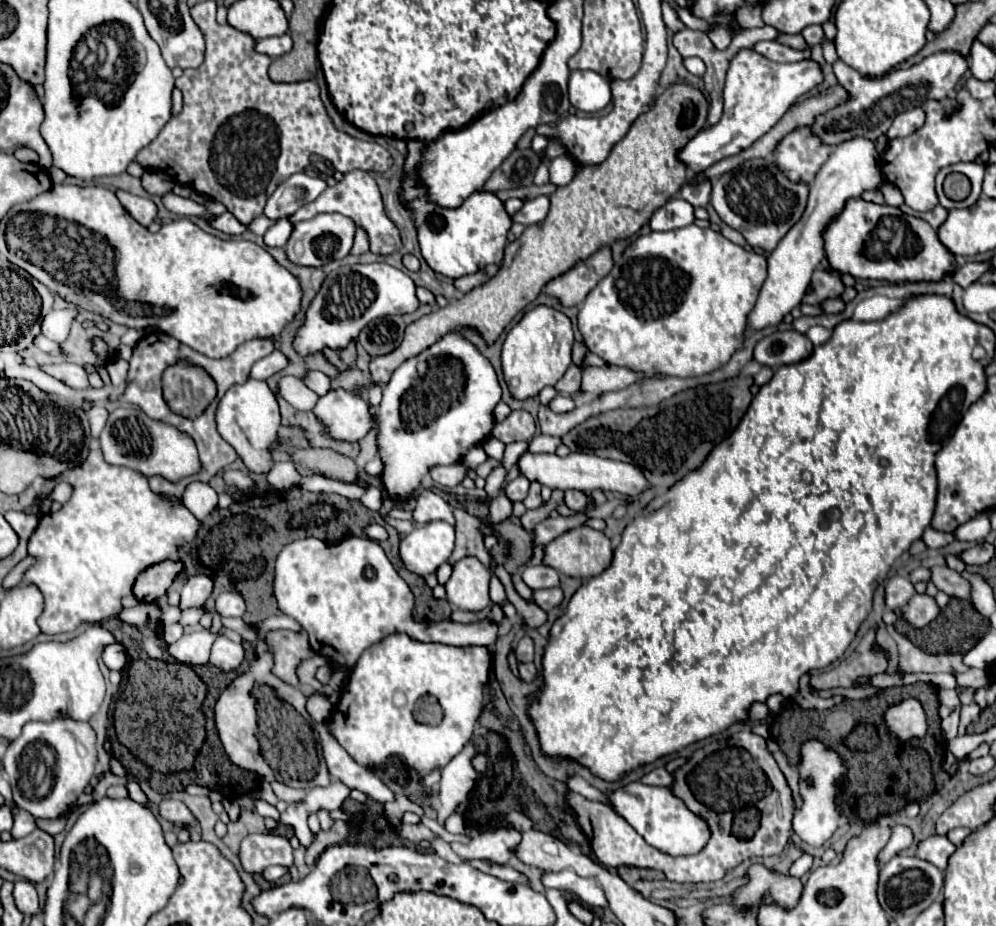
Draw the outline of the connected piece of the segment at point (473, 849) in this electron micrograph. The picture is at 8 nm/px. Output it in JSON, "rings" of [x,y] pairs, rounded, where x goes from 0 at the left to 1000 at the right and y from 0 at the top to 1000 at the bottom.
{"rings":[[[495,895],[495,897],[487,897],[481,904],[473,906],[471,913],[463,913],[463,910],[453,910],[455,919],[465,925],[465,928],[493,928],[498,933],[505,934],[511,925],[515,925],[515,917],[521,913],[523,908],[523,900],[519,895]]]}

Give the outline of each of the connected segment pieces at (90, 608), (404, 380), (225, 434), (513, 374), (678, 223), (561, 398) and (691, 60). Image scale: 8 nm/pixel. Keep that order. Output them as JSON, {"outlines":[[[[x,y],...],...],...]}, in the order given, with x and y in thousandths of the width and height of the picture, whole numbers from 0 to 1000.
{"outlines":[[[[91,485],[89,494],[75,506],[69,509],[69,522],[73,524],[73,535],[71,539],[55,554],[47,554],[41,558],[39,563],[39,569],[33,573],[31,582],[29,582],[29,599],[37,604],[37,608],[33,608],[25,619],[23,619],[23,625],[21,630],[23,632],[35,632],[39,634],[39,638],[43,640],[43,662],[39,664],[37,668],[37,675],[41,679],[41,684],[47,684],[47,686],[59,686],[59,684],[67,684],[67,681],[75,681],[75,677],[79,677],[79,673],[101,673],[103,668],[107,666],[119,666],[123,653],[121,653],[121,647],[126,643],[132,643],[134,640],[134,630],[136,625],[140,623],[140,619],[144,619],[148,612],[160,608],[160,606],[166,606],[166,604],[178,604],[178,595],[180,591],[184,591],[186,586],[192,586],[202,569],[202,565],[188,552],[188,548],[184,545],[178,545],[166,537],[160,537],[156,535],[152,528],[150,528],[150,522],[146,515],[140,515],[140,511],[136,511],[134,506],[119,506],[119,504],[113,504],[113,502],[107,502],[99,489],[99,485]]],[[[449,360],[437,373],[425,381],[409,388],[397,398],[393,411],[385,420],[385,433],[379,446],[381,491],[387,500],[385,522],[389,532],[399,537],[411,537],[423,526],[423,517],[437,502],[455,502],[473,483],[493,472],[495,442],[503,433],[503,418],[499,414],[493,392],[461,360]]],[[[250,409],[244,416],[234,416],[220,435],[218,442],[218,463],[222,472],[234,481],[250,511],[262,513],[274,506],[272,478],[278,472],[278,463],[282,459],[282,446],[278,437],[278,429],[268,416],[268,411]]],[[[541,329],[525,340],[525,344],[509,360],[503,377],[505,409],[511,416],[515,431],[539,429],[547,416],[557,416],[573,394],[575,355],[573,347],[553,332]]],[[[676,213],[674,217],[670,217],[670,221],[666,221],[656,230],[652,243],[656,249],[674,249],[674,247],[690,245],[696,239],[698,239],[696,221],[684,213]]],[[[559,427],[559,429],[551,435],[551,440],[553,440],[557,446],[569,446],[569,444],[575,444],[575,442],[577,442],[577,433],[575,433],[575,429],[571,429],[571,427]]],[[[690,62],[690,64],[688,64],[688,72],[690,72],[692,79],[702,81],[702,83],[708,81],[708,75],[710,75],[708,68],[706,68],[702,62]]]]}

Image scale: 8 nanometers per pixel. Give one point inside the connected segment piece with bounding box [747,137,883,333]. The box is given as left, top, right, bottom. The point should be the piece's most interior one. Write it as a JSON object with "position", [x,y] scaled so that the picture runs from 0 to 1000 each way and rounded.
{"position":[856,180]}

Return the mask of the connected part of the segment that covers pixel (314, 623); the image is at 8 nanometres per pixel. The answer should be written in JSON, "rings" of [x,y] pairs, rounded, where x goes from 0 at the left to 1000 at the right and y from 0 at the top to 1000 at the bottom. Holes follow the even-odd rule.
{"rings":[[[314,580],[290,586],[278,602],[274,636],[276,645],[280,645],[280,658],[308,681],[312,701],[328,710],[336,722],[354,722],[370,697],[395,684],[411,686],[423,694],[459,699],[497,699],[499,690],[499,675],[493,671],[473,675],[457,671],[419,673],[413,666],[415,656],[407,651],[407,640],[413,640],[411,632],[399,621],[385,591],[366,580],[350,580],[338,589]],[[368,614],[374,619],[372,625],[366,623]]]}

